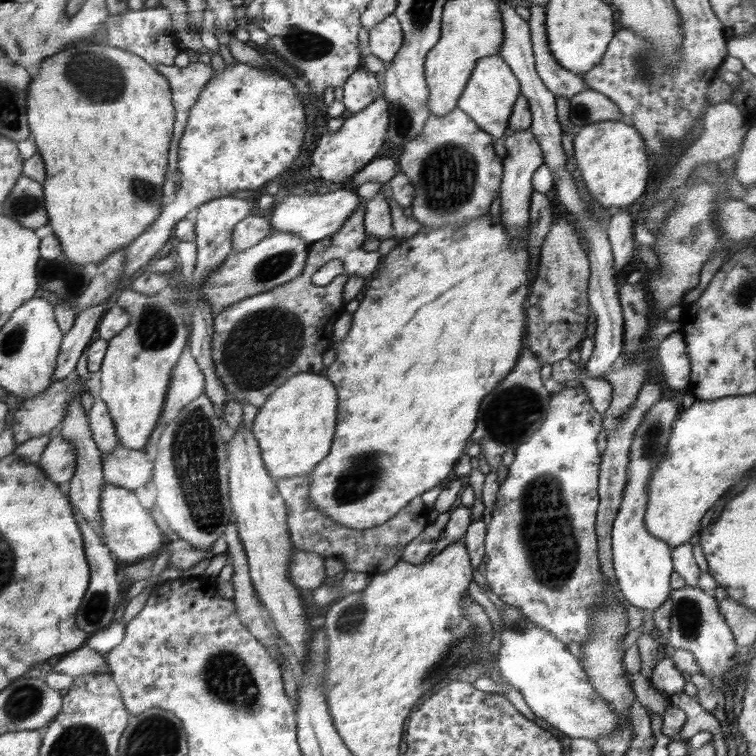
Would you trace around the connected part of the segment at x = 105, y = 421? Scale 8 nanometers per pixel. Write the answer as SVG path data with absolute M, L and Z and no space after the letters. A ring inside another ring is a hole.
M96 400L87 417L99 451L102 454L114 451L120 442L118 442L118 434L116 434L116 428L106 404L102 400Z

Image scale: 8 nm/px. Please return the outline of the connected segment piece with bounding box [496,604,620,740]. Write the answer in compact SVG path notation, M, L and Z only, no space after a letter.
M504 604L500 611L500 649L496 663L501 675L524 697L536 717L546 720L552 727L573 738L598 739L620 725L620 716L586 678L580 660L574 658L566 643L552 635L548 629L536 625L532 619L510 604Z

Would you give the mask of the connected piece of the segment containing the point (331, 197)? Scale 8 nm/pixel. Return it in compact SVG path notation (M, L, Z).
M341 188L325 194L317 191L303 195L288 195L274 205L269 224L273 232L288 232L313 243L339 232L340 227L356 212L356 207L360 207L360 204L362 202L359 196L353 193L351 188Z

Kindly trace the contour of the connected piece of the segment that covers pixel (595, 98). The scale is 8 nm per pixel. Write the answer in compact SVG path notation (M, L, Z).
M588 89L578 92L574 98L570 98L569 119L572 124L582 129L587 124L602 121L620 120L626 121L622 111L614 101L605 94Z

